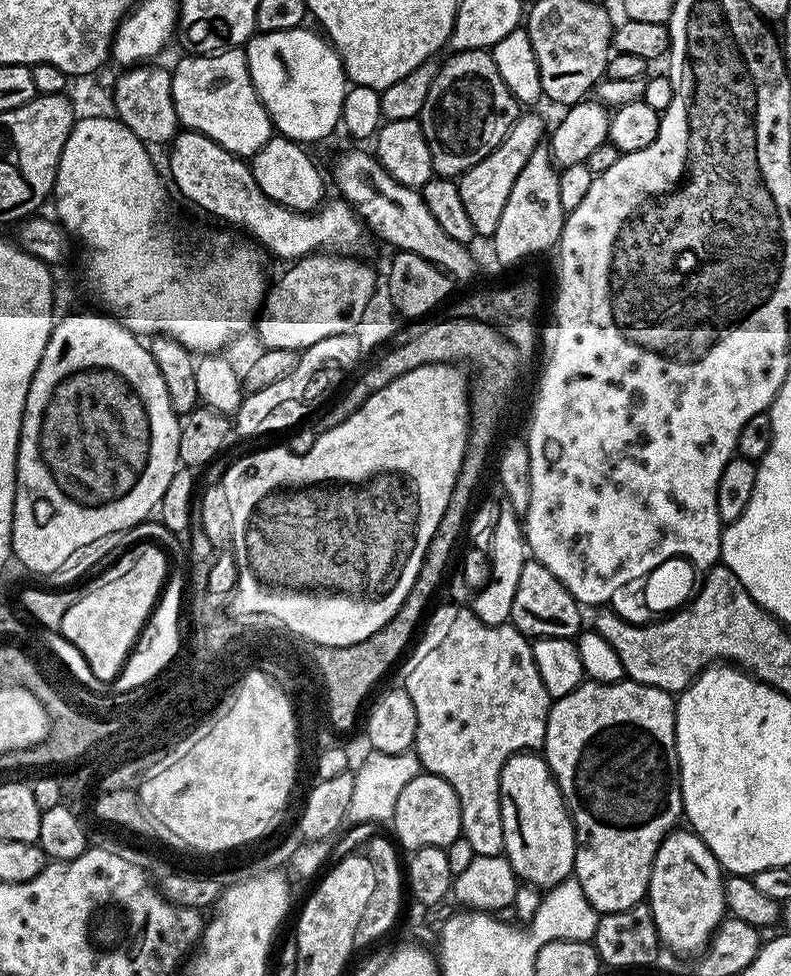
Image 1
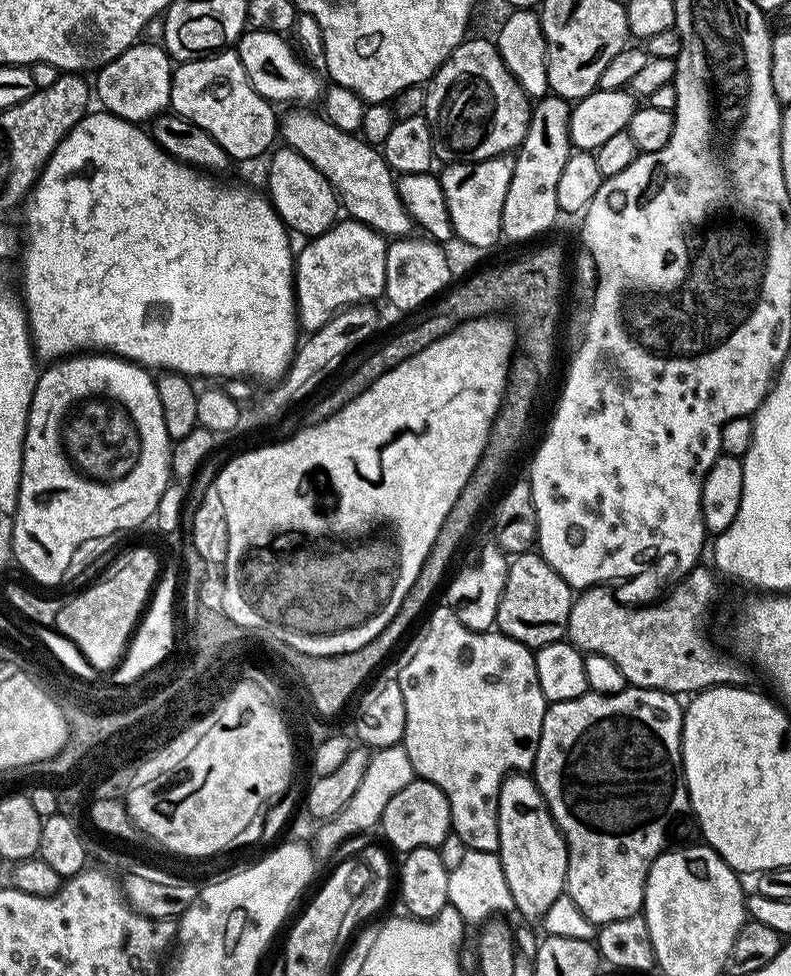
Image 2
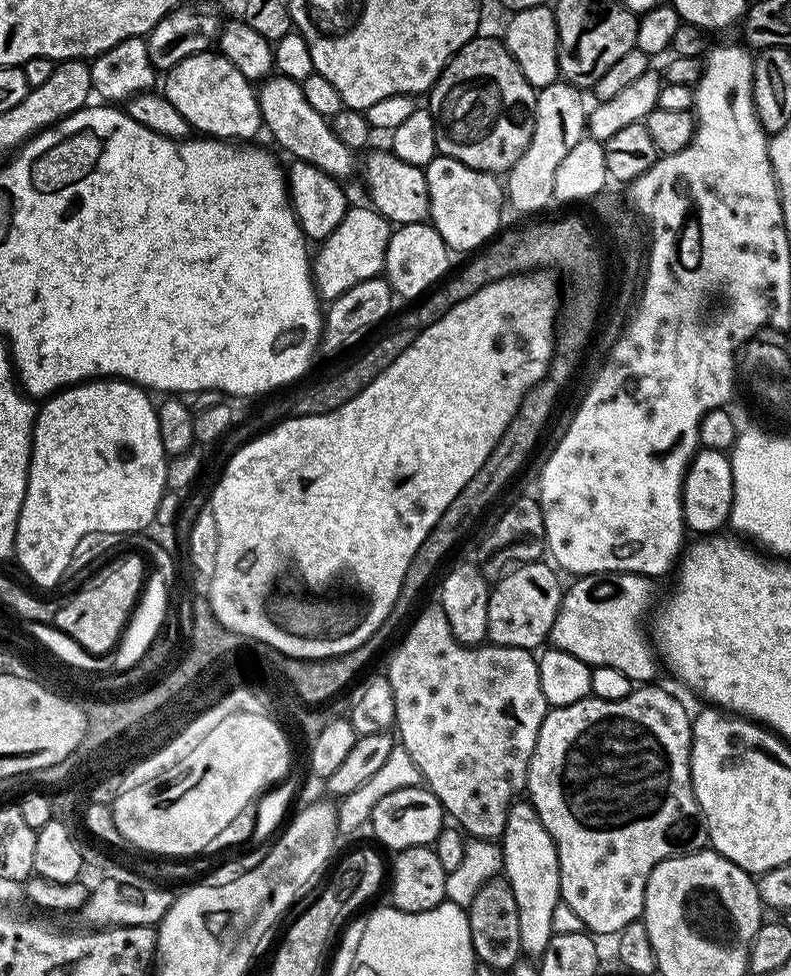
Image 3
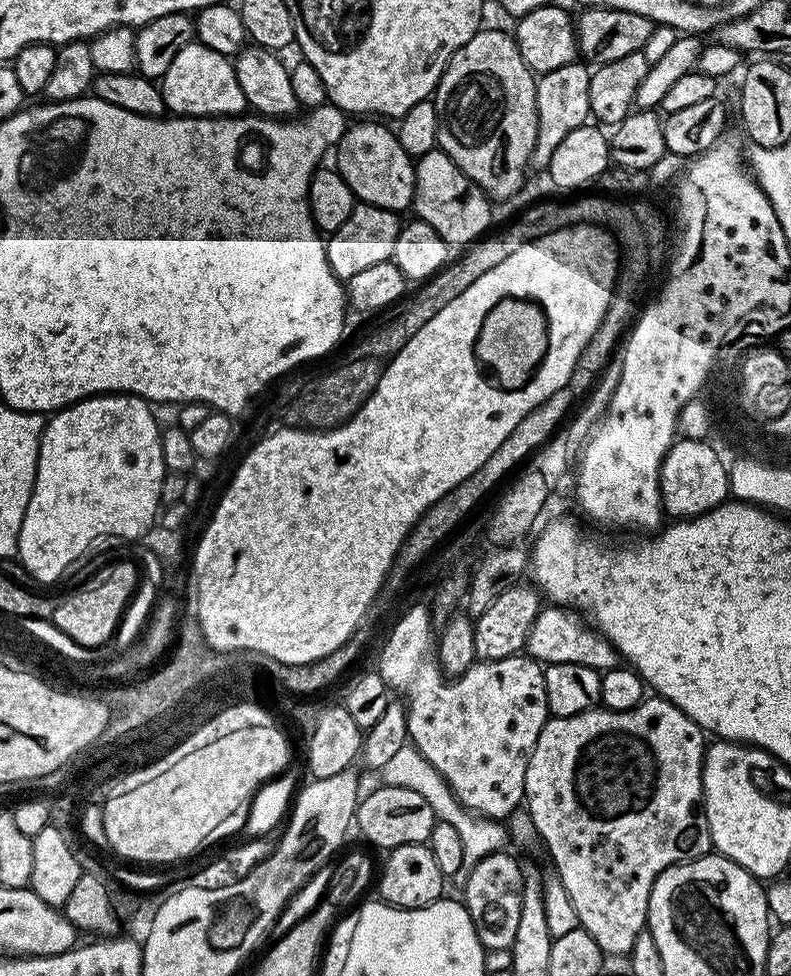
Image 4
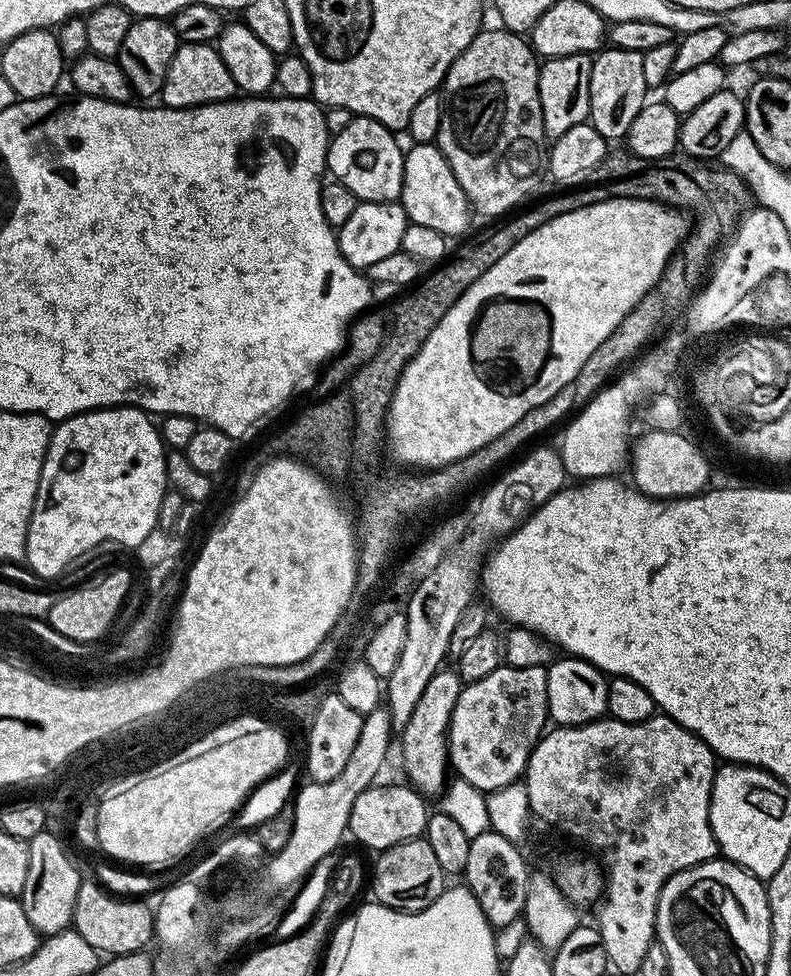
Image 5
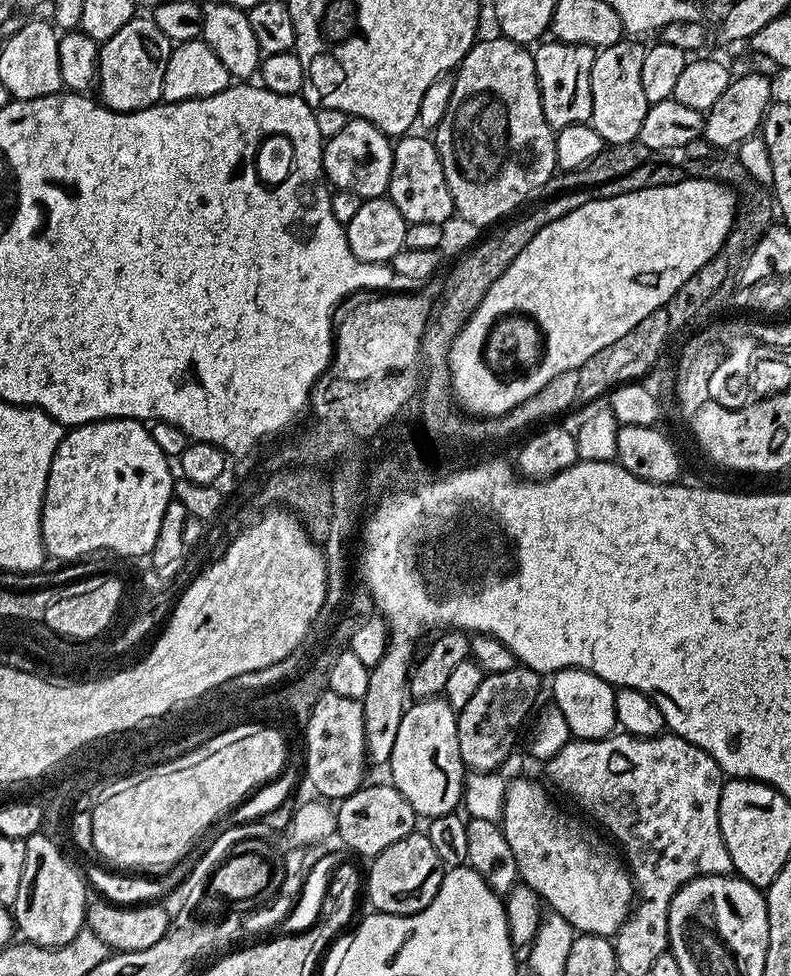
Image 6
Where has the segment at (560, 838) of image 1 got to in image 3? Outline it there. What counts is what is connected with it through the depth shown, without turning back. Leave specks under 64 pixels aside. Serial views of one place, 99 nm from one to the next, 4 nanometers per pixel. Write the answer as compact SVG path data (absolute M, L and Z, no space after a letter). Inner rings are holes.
M527 802L513 803L508 810L502 837L504 849L503 879L514 890L514 902L518 902L518 938L520 950L525 957L538 958L550 946L556 932L554 910L562 903L560 899L560 871L558 850L542 826L542 818Z

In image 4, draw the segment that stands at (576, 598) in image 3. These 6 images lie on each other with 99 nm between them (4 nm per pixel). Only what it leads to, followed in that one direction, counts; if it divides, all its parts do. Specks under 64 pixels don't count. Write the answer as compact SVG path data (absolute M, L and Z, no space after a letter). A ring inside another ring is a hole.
M568 606L541 607L538 618L534 618L534 626L530 626L526 652L542 666L570 662L578 666L607 670L621 663L620 653L615 646L601 636L591 623L586 622L579 611Z

